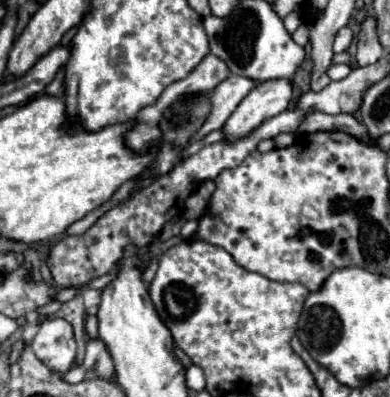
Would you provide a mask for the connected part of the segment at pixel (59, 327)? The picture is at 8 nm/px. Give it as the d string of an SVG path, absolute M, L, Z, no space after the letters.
M43 318L39 332L31 342L31 348L49 370L65 374L75 364L77 356L73 326L63 318Z

